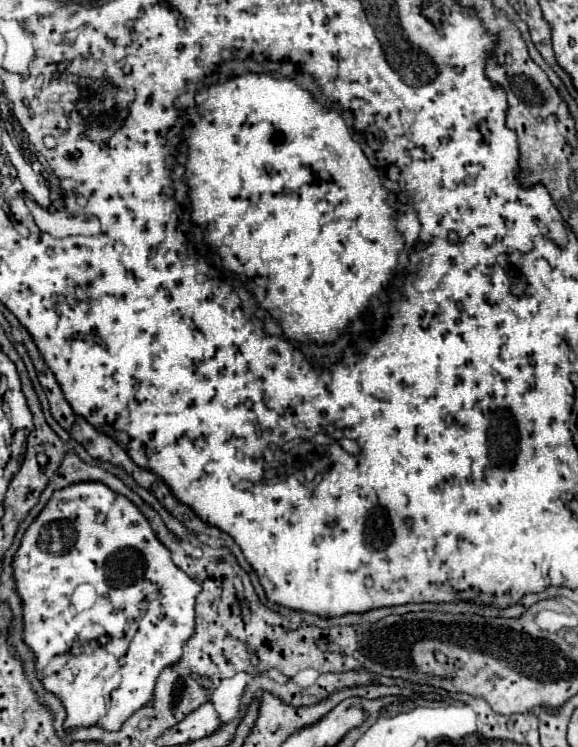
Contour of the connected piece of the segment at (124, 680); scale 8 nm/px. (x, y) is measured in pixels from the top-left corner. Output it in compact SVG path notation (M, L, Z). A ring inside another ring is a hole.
M73 483L71 487L63 487L63 491L53 491L43 511L27 527L11 567L15 589L23 601L23 641L35 655L35 673L45 691L57 695L67 711L63 727L73 731L75 727L99 725L105 731L119 731L137 709L151 703L159 671L181 659L183 645L195 633L193 607L201 593L201 585L171 561L171 553L159 543L143 513L129 499L111 491L103 483ZM81 583L89 583L97 589L97 605L89 611L77 613L71 605L71 595ZM141 615L143 621L139 621L139 629L123 659L115 661L105 649L85 649L79 641L79 633L87 623L99 623L107 635L123 637L127 625ZM55 659L63 659L63 665L47 673L47 667Z

